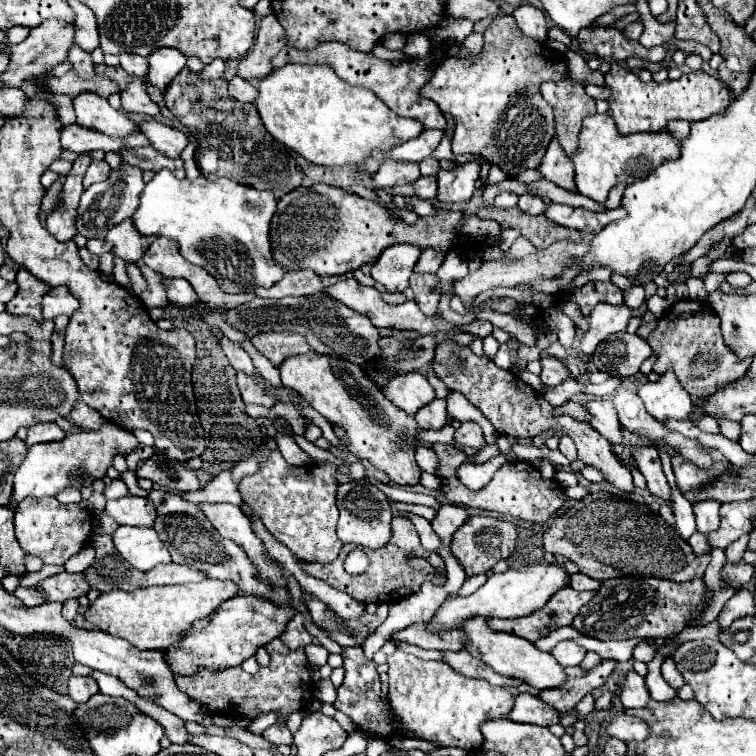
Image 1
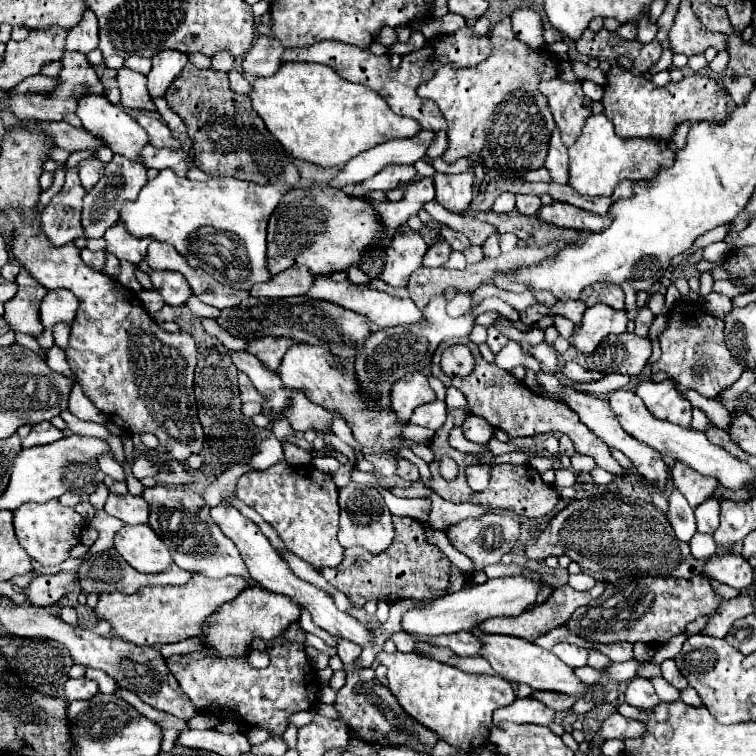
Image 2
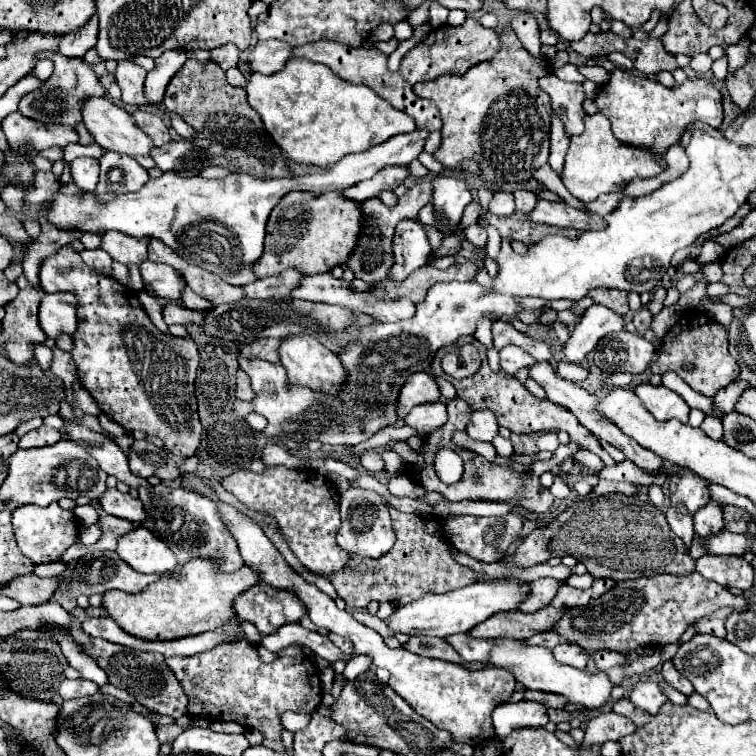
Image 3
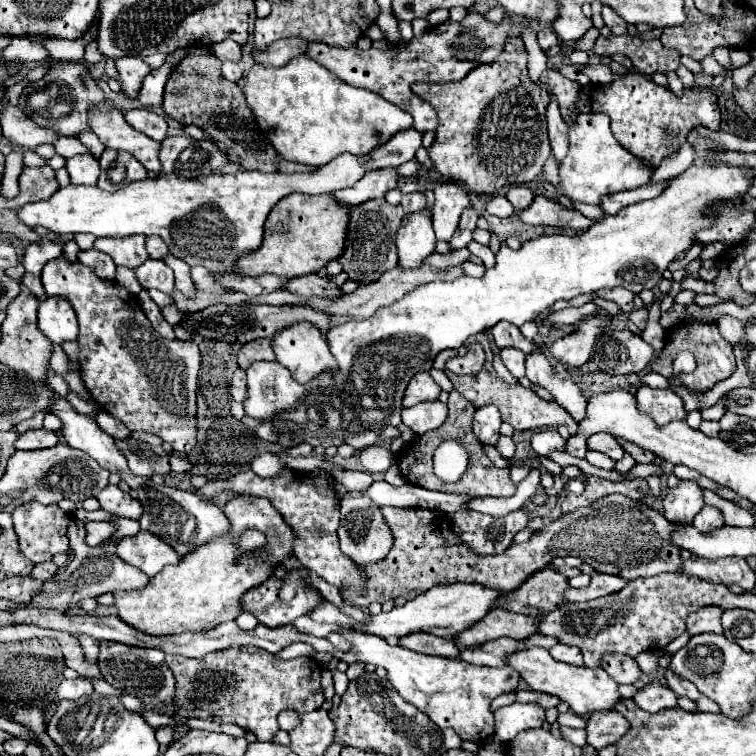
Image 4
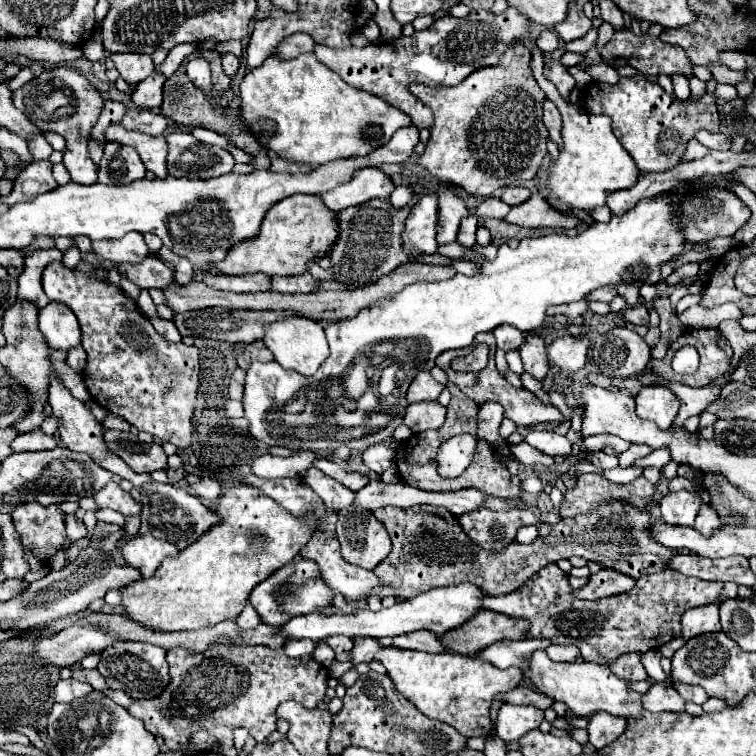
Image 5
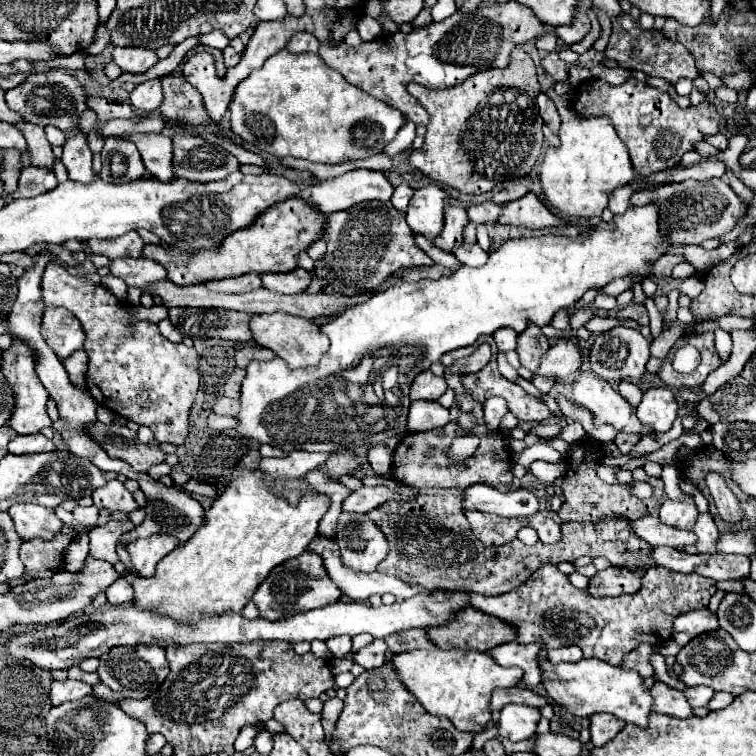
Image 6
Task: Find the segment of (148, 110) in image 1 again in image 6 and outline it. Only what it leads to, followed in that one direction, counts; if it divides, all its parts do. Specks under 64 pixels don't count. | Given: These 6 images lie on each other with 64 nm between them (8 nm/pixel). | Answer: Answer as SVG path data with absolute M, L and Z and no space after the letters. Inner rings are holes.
M114 48L112 60L120 66L122 72L128 74L142 74L158 62L154 50L140 50L140 48Z

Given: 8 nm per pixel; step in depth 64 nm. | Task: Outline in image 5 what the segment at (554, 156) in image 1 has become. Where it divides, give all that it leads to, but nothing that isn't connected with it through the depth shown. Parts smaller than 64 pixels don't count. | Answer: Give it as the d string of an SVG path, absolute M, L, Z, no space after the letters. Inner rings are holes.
M550 100L544 102L544 124L550 132L550 140L558 144L558 150L562 150L562 136L560 136L560 130L562 130L562 116L556 108L556 104L552 104Z

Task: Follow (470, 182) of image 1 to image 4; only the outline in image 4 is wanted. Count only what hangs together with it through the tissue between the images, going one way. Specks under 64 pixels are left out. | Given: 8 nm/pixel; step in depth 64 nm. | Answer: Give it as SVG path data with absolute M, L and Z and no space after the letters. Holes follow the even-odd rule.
M442 182L434 188L434 208L432 208L432 226L438 240L450 240L458 228L458 220L464 208L470 206L468 192L456 182Z

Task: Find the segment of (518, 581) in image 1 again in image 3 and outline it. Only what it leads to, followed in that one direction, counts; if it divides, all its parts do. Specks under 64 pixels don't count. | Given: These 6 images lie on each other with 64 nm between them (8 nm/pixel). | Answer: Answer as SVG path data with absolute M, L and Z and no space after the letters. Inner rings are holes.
M498 580L498 582L476 582L464 586L460 590L452 590L446 594L428 594L416 602L400 606L388 620L388 628L394 632L404 632L408 636L452 636L460 632L470 632L476 624L484 622L492 614L512 612L518 608L522 600L528 598L528 584L518 580Z

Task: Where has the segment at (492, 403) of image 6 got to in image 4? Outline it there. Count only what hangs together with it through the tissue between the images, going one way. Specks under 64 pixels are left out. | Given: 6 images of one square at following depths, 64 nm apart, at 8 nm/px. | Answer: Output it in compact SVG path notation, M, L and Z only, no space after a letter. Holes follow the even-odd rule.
M484 406L484 408L478 408L474 414L472 432L482 444L496 446L496 440L500 436L500 424L502 424L500 412L496 412L496 408L492 406Z

